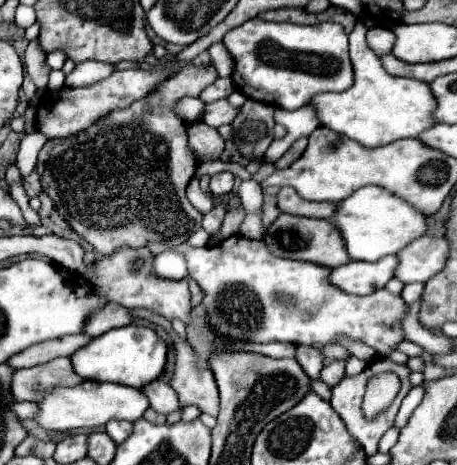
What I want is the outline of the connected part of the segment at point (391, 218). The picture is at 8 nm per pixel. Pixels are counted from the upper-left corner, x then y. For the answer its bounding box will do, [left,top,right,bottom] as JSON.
[331,186,427,262]

